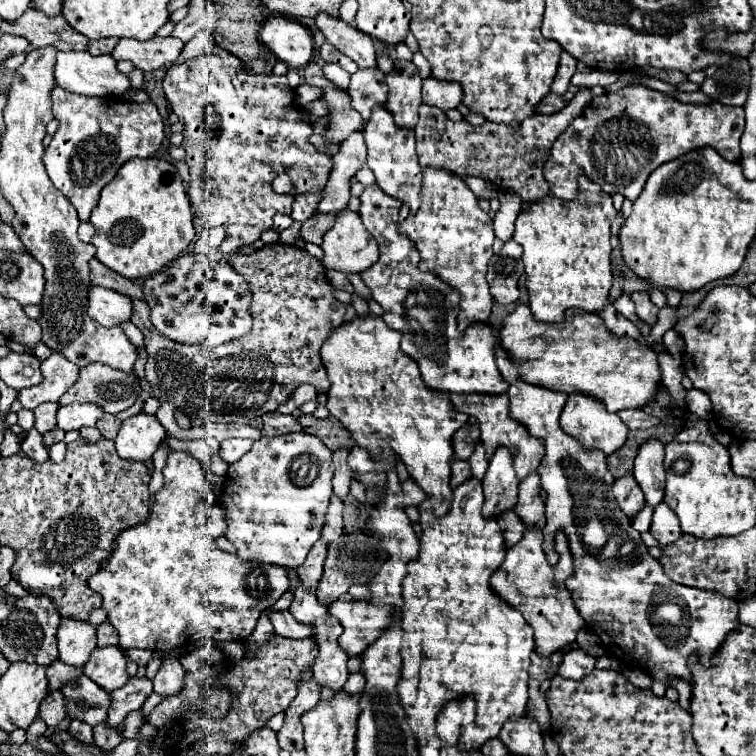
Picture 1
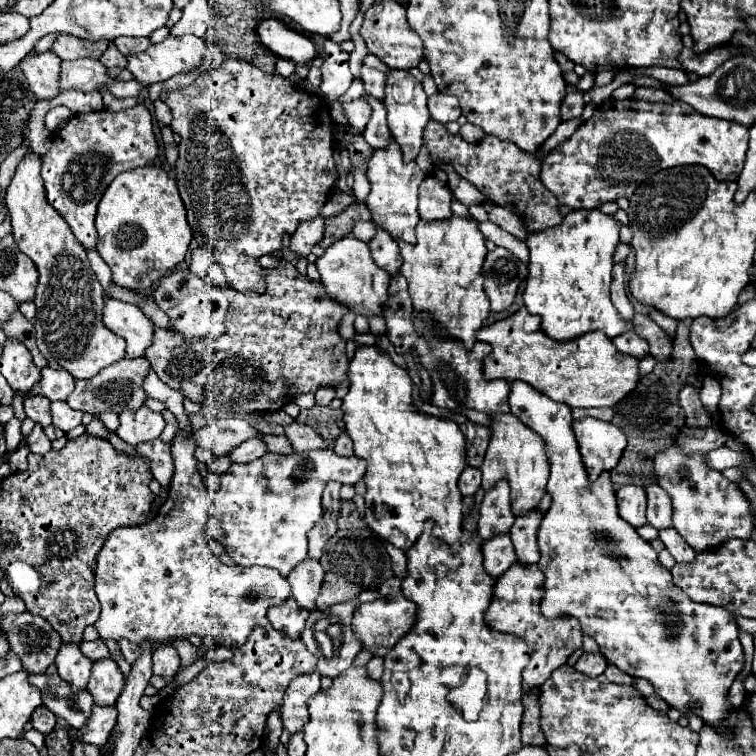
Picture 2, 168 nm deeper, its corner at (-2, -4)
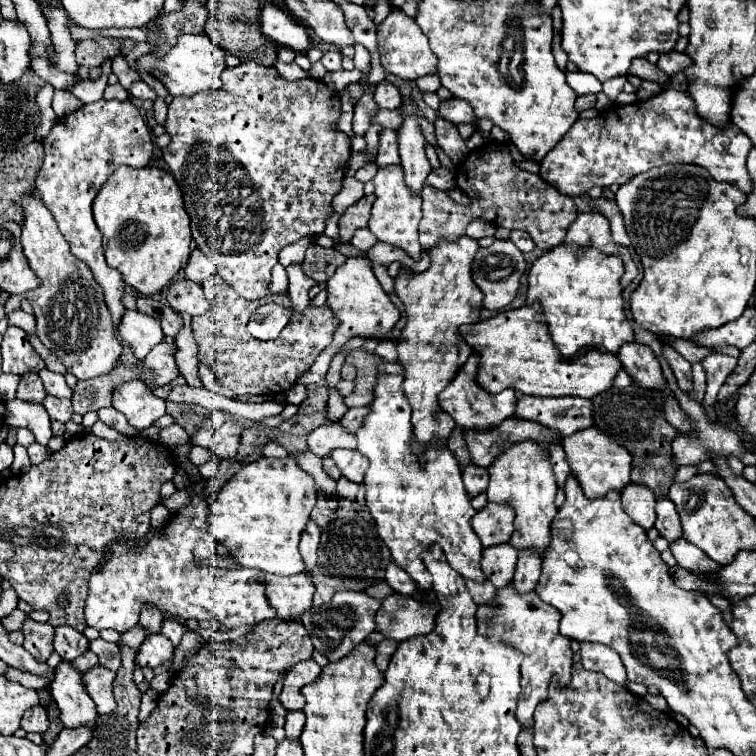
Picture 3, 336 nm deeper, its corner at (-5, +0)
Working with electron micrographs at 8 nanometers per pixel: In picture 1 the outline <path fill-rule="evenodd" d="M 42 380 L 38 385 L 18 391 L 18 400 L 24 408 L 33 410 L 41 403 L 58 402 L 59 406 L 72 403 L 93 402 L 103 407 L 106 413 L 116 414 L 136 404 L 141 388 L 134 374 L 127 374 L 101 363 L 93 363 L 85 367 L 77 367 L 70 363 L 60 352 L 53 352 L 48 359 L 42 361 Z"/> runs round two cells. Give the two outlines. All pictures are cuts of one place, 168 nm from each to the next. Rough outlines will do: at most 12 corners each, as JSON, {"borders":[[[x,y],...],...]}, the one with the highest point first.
{"borders":[[[60,352],[42,361],[38,385],[18,391],[24,408],[58,402],[80,367]],[[101,363],[80,368],[58,405],[93,402],[116,414],[136,404],[138,378]]]}

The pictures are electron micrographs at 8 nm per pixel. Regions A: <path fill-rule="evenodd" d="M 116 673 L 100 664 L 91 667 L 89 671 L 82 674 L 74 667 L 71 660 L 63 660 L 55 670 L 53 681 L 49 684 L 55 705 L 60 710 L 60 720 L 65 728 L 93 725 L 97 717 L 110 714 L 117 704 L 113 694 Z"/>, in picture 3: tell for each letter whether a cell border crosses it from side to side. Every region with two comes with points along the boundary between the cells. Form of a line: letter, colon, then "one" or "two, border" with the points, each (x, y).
A: two, border (83, 674), (82, 682), (98, 716)

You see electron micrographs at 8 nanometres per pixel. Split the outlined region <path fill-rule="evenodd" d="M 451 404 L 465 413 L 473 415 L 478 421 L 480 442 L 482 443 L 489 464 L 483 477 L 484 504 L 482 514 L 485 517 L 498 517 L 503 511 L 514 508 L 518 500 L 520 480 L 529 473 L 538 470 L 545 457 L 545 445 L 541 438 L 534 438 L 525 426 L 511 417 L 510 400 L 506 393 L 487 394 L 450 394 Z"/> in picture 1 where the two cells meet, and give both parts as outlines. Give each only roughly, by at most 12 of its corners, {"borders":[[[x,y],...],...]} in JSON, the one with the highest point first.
{"borders":[[[506,393],[450,394],[478,421],[487,460],[507,447],[517,478],[538,470],[541,438],[511,417]],[[497,446],[483,477],[485,517],[514,508],[520,479]]]}

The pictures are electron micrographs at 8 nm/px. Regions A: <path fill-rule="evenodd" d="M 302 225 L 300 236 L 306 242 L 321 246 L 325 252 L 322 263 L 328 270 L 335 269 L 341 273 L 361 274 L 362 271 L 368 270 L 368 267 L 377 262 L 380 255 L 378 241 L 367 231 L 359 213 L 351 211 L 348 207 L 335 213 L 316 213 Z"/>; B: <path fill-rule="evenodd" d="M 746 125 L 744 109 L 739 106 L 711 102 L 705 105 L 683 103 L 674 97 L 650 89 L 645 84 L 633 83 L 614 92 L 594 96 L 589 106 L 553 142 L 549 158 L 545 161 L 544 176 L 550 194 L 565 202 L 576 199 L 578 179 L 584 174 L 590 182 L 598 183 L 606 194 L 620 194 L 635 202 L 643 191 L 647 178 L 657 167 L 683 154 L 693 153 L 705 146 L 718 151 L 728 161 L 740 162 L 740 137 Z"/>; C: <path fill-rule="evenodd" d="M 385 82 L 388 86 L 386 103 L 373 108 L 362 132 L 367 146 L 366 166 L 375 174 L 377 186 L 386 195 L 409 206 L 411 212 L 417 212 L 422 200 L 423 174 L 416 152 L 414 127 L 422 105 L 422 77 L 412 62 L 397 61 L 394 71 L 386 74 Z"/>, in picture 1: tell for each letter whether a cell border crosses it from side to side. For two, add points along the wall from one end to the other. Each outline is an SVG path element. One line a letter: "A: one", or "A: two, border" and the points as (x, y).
A: two, border (335, 213), (333, 224), (323, 235), (321, 245)
B: one
C: two, border (384, 104), (399, 126), (413, 129)

